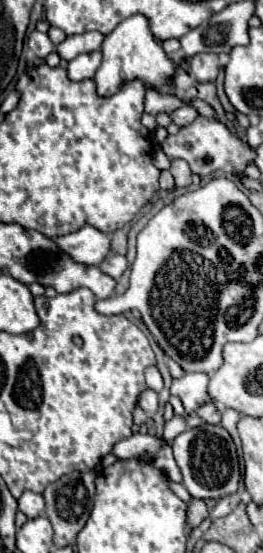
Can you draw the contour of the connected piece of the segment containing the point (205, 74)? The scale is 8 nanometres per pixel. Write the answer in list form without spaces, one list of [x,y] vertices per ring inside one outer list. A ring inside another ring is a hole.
[[[204,53],[190,59],[190,71],[198,81],[214,81],[218,75],[218,55]]]

